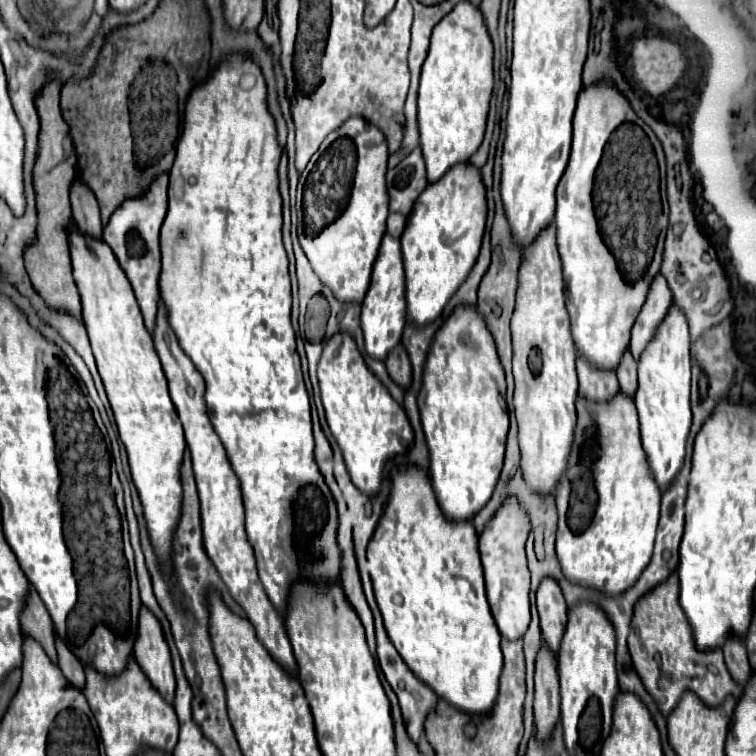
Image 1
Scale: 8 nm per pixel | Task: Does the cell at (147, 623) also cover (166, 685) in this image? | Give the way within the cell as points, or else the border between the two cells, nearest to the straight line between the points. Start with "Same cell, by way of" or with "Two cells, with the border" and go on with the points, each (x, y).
Same cell, by way of (161, 653), (160, 682)

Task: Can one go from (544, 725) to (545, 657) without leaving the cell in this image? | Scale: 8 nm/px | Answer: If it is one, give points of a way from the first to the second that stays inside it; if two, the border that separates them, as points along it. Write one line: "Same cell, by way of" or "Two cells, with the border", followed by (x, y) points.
Same cell, by way of (541, 691)

